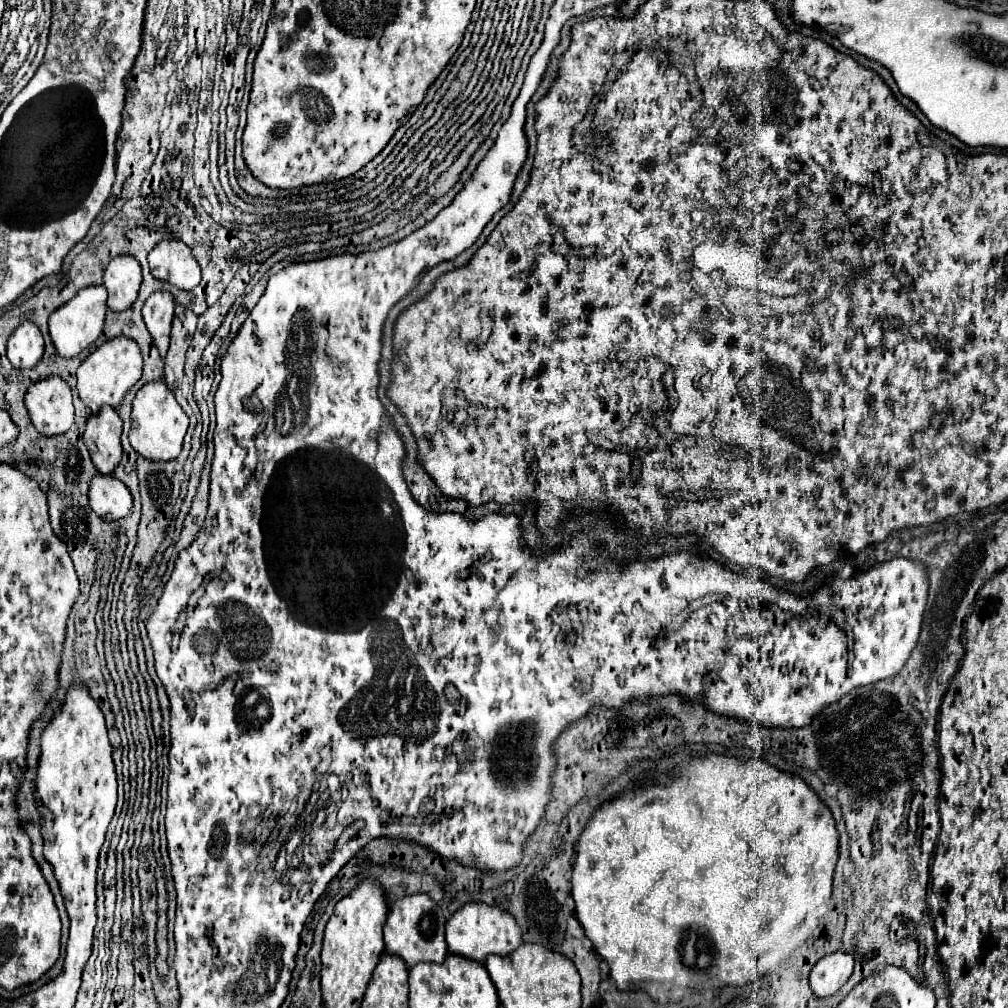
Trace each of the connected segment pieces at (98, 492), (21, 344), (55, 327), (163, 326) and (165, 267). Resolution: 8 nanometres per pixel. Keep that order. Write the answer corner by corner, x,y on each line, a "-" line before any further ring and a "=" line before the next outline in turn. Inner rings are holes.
97,474
89,488
89,506
105,522
119,522
127,518
133,510
133,498
127,486
115,476
=
23,322
7,342
7,358
17,370
33,368
43,358
43,336
33,322
=
87,286
73,300
69,300
61,308
57,308
49,318
49,334
51,334
51,340
53,340
59,356
75,358
85,348
95,344
95,340
103,334
105,314
107,314
107,290
105,290
105,286
=
169,292
151,294
143,306
143,320
145,320
145,324
153,336
153,342
163,358
169,348
173,310
175,310
175,302
=
163,240
147,256
153,278
179,290
193,290
201,282
201,268
181,240

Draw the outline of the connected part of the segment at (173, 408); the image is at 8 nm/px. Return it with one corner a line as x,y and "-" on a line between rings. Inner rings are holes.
163,380
149,382
137,392
133,400
133,412
131,412
129,442
139,456
149,458
153,462
169,462
171,458
177,458
177,454
181,454
181,448
183,448
187,426
189,426
187,414
181,410
173,394
167,392
167,386

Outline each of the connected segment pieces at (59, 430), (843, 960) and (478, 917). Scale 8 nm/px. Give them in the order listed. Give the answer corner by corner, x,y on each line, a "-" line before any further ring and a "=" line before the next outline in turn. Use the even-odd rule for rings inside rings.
57,376
31,384
25,394
25,406
33,426
47,438
65,434
73,426
75,410
71,390
67,382
=
833,952
823,956
811,970
809,982
815,996
833,996
853,974
853,954
849,952
=
481,902
465,904
451,916
451,920
447,922
445,940
447,940
447,948
451,954
459,954
459,956
465,956
477,962
483,962
489,954
507,956
523,942
521,928
509,912
503,912
497,906
489,906

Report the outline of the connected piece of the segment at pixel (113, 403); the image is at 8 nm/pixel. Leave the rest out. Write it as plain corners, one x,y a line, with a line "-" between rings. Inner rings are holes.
119,336
111,342
101,344
77,368
77,380
79,380
77,392
79,392
81,402
91,410
91,414
99,414
103,406
119,408
119,404
127,396
127,392
141,378
141,368
143,368
143,358
141,358
141,352
133,340

